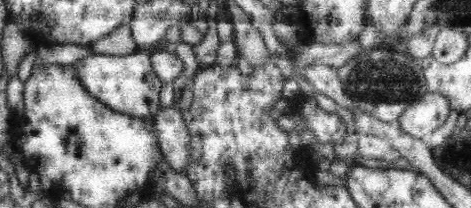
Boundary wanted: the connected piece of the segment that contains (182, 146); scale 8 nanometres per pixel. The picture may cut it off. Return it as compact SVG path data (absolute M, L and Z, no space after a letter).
M160 108L155 116L154 125L162 155L169 161L173 171L186 175L186 167L190 163L192 149L188 128L186 128L181 111L173 108L168 110Z

